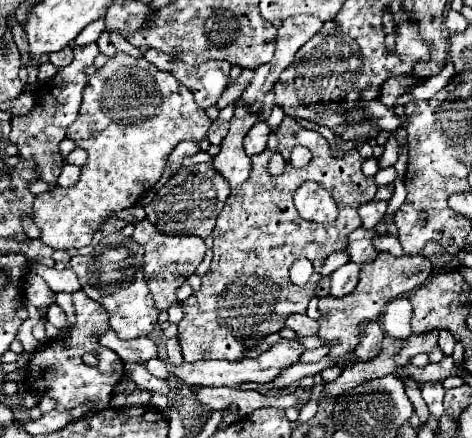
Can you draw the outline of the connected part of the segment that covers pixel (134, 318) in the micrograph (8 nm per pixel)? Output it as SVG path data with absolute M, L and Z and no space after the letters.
M122 233L102 237L100 243L88 255L74 255L70 267L76 271L82 291L94 301L98 301L108 311L110 327L120 335L120 339L146 337L158 323L158 309L154 305L152 293L146 285L144 265L144 247Z

